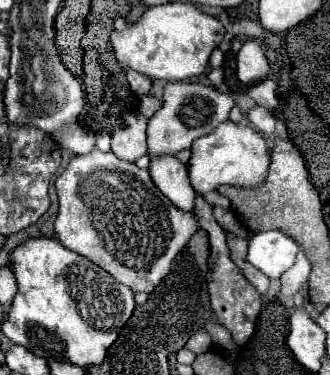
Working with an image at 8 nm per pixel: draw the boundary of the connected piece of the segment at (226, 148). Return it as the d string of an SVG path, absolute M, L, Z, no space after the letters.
M227 121L221 123L215 129L215 133L209 133L193 141L187 175L191 187L199 195L205 195L209 191L215 191L219 185L237 185L237 187L261 185L265 181L267 163L269 163L269 149L265 145L265 139L247 125L235 125Z

